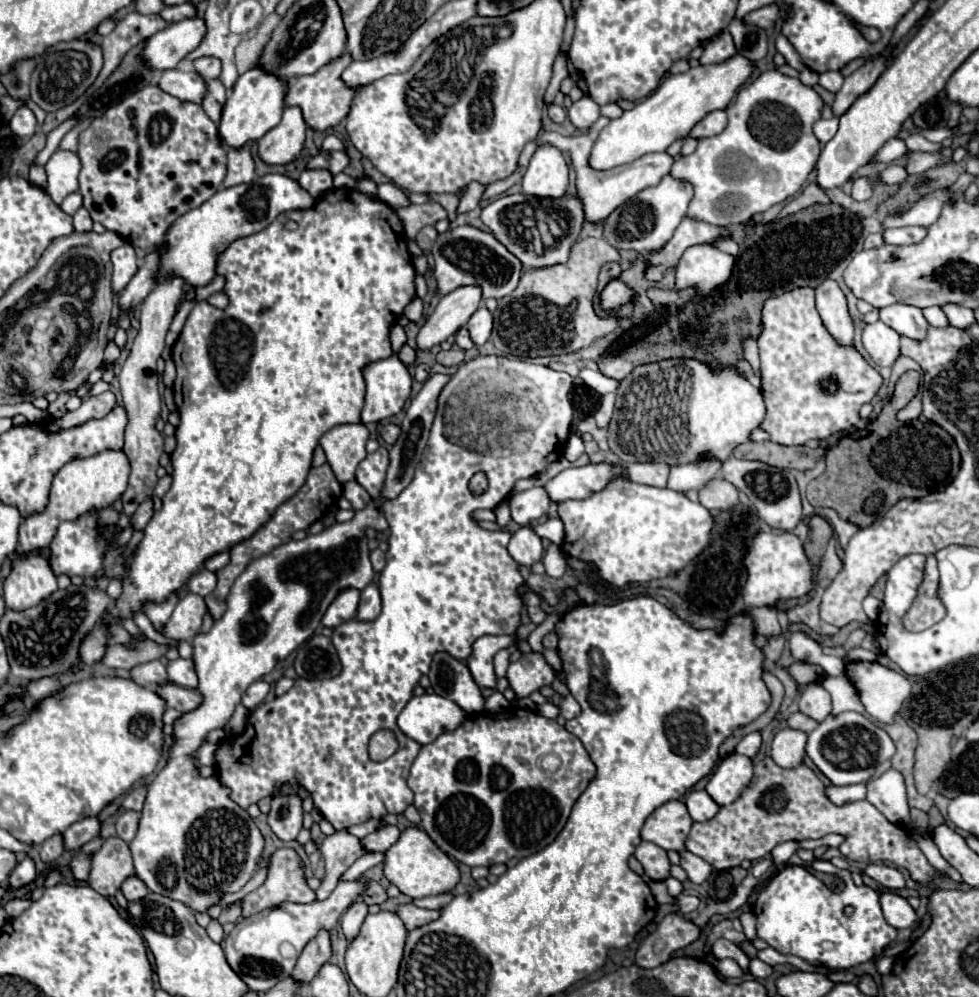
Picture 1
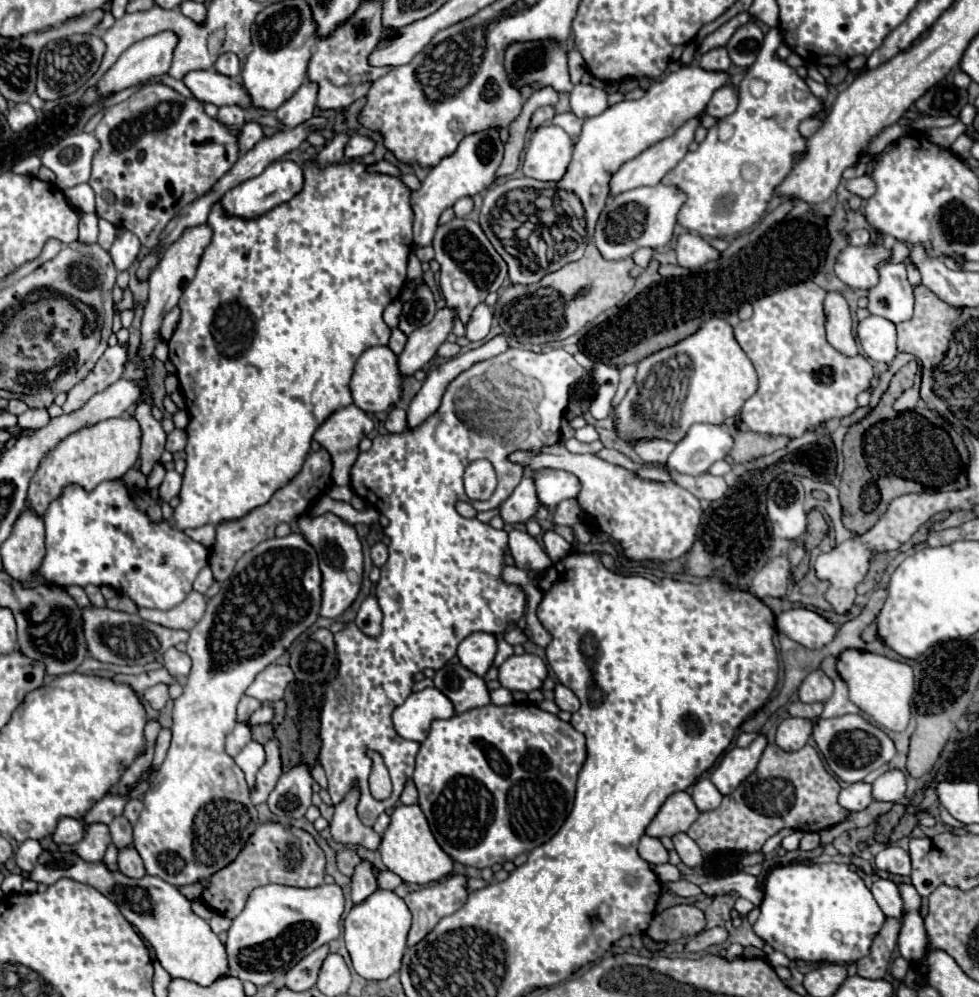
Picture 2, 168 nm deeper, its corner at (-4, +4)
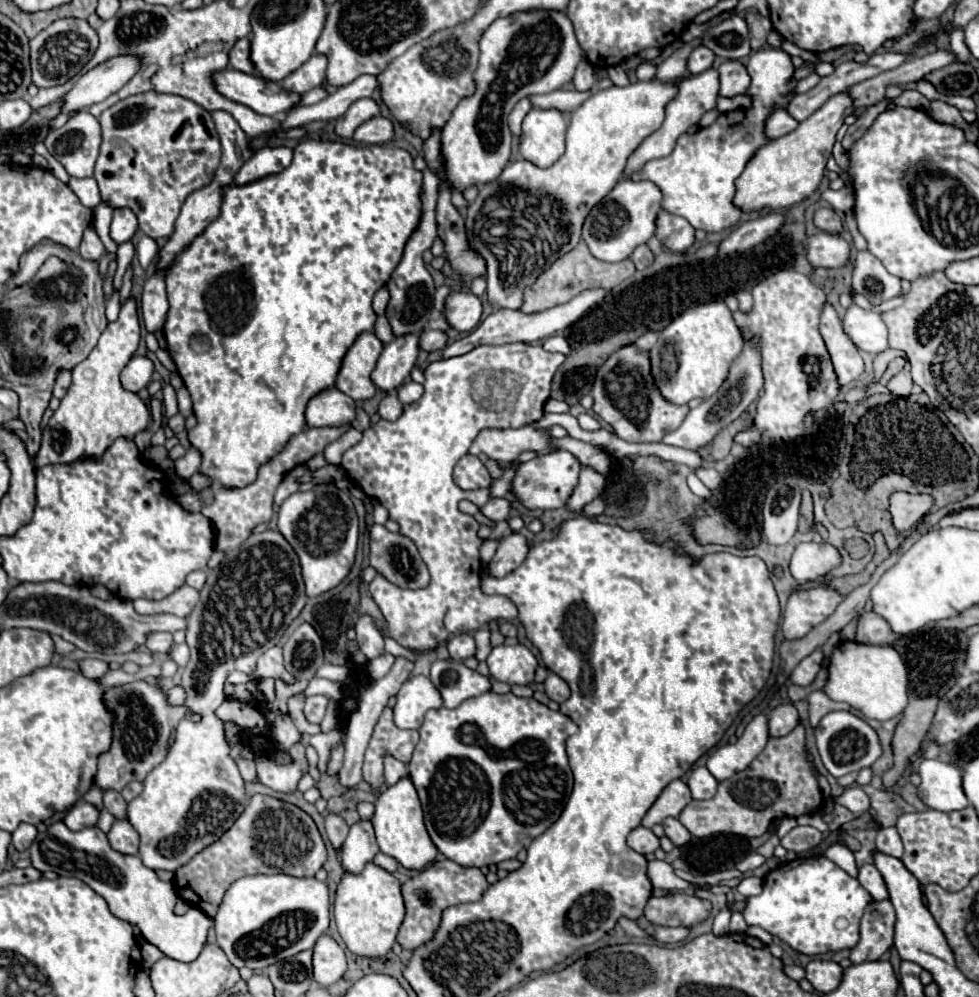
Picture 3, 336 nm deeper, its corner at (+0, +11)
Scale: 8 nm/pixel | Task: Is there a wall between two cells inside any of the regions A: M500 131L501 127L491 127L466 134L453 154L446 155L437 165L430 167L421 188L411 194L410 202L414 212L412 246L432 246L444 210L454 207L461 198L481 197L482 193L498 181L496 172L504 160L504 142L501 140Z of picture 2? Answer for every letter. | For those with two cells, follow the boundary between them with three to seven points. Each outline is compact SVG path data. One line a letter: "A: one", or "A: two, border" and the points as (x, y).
A: one

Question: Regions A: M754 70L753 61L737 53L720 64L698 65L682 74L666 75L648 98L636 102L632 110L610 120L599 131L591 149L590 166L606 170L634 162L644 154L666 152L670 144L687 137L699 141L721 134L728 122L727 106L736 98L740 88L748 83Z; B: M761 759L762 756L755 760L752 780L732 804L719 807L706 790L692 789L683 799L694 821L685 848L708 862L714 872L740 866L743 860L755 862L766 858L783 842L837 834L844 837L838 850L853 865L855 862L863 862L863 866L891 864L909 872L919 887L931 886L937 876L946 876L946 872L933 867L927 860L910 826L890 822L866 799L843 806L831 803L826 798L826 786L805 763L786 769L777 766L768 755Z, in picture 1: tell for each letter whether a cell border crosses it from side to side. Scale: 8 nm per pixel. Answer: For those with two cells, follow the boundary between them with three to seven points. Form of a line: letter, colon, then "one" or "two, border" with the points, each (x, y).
A: two, border (725, 111), (723, 109), (715, 109), (707, 113), (690, 130), (689, 136)
B: two, border (720, 807), (709, 819), (694, 822)

